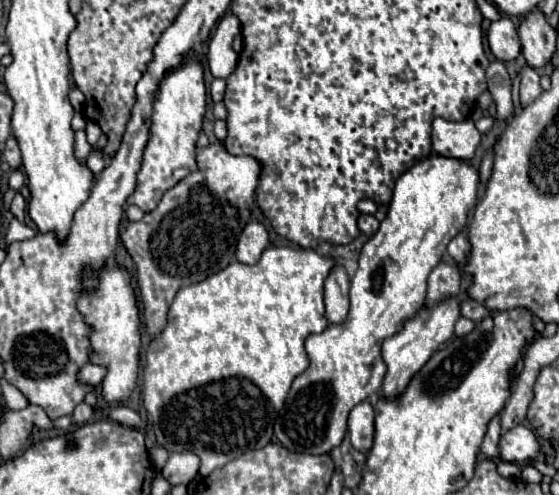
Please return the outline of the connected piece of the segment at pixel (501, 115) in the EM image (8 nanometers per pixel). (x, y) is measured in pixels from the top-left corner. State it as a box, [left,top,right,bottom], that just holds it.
[485,61,513,121]

